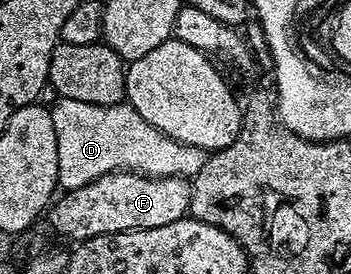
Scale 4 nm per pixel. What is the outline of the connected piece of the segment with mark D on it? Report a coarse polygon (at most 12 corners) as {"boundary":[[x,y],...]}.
{"boundary":[[128,103],[50,106],[58,186],[113,171],[193,178],[208,152]]}

